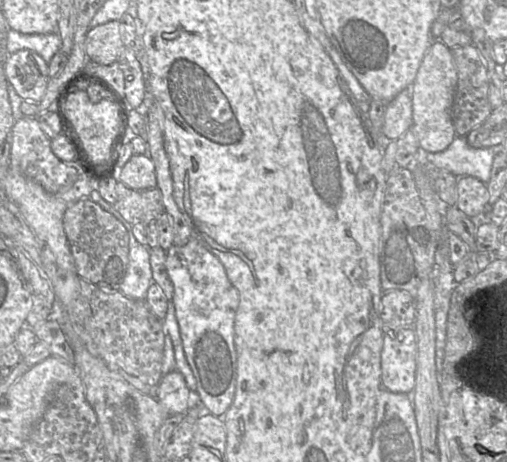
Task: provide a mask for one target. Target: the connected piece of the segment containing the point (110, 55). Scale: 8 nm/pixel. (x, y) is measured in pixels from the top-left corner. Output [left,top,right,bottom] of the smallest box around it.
[85,20,124,65]

